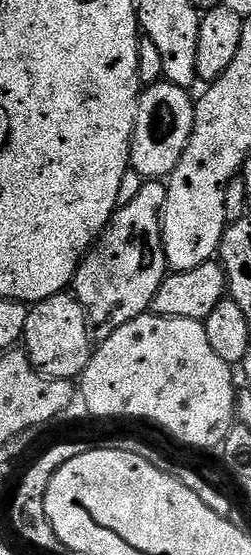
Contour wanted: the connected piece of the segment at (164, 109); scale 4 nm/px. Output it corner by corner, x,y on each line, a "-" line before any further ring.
164,78
142,91
135,118
133,145
129,151
129,163
141,176
161,180
168,178
175,166
179,166
179,158
183,158
183,150
187,150
187,142
195,126
195,100
189,95
186,89
175,86

